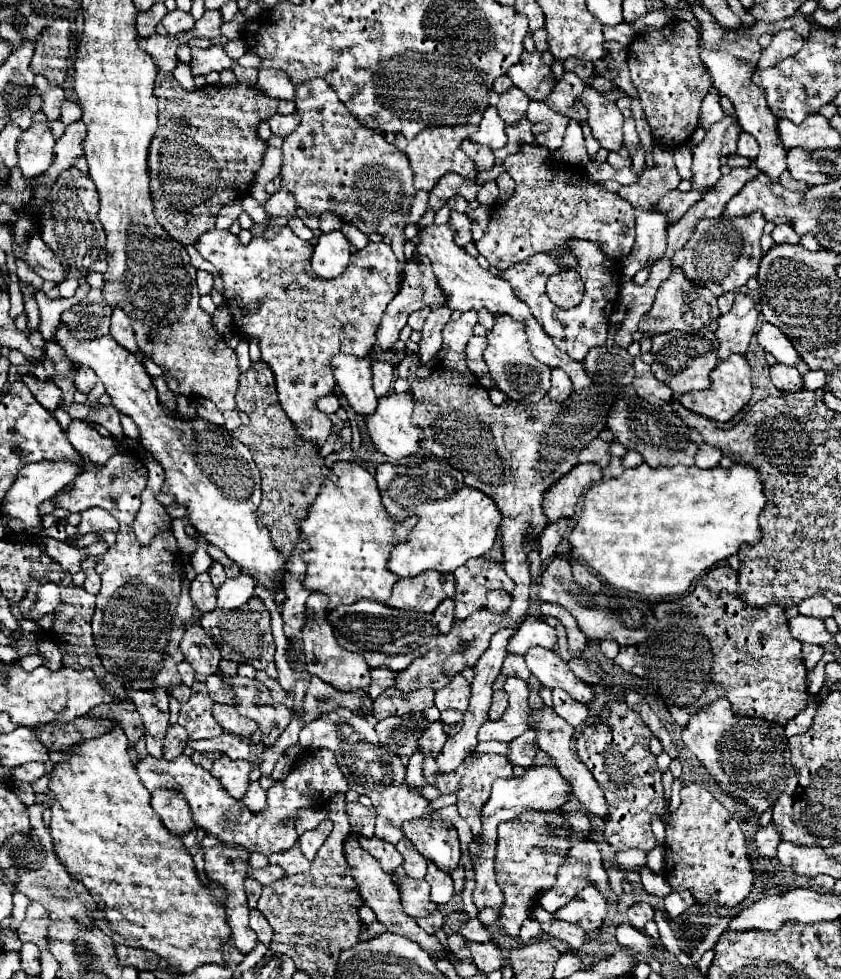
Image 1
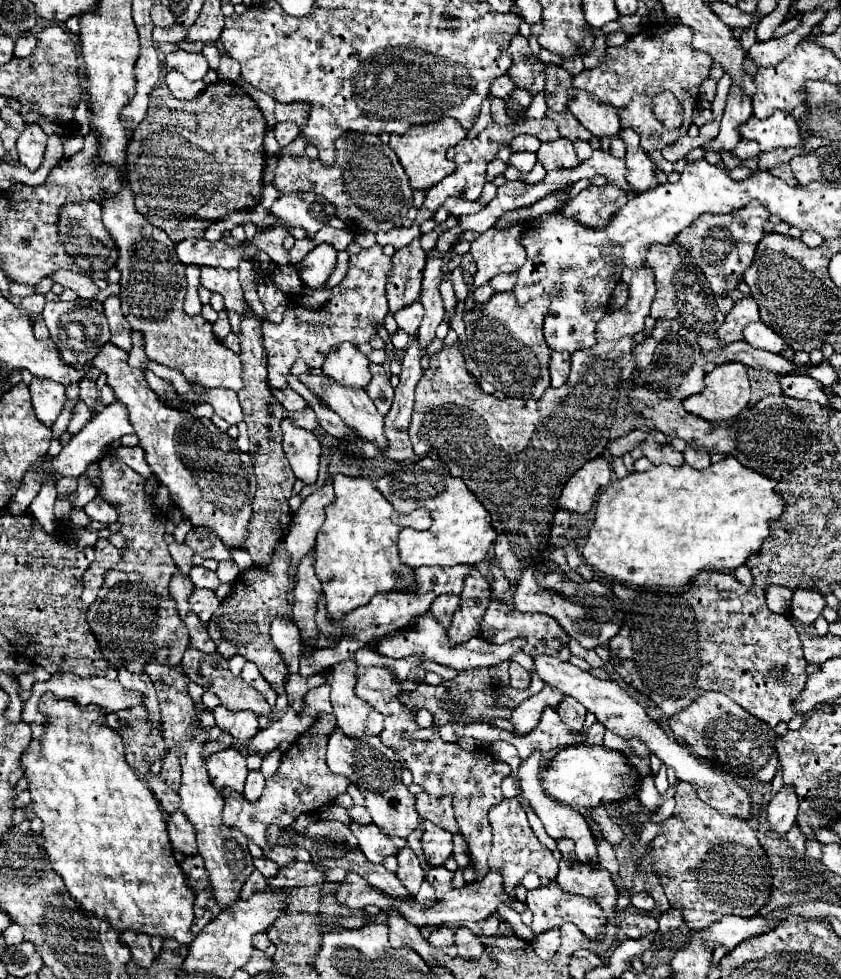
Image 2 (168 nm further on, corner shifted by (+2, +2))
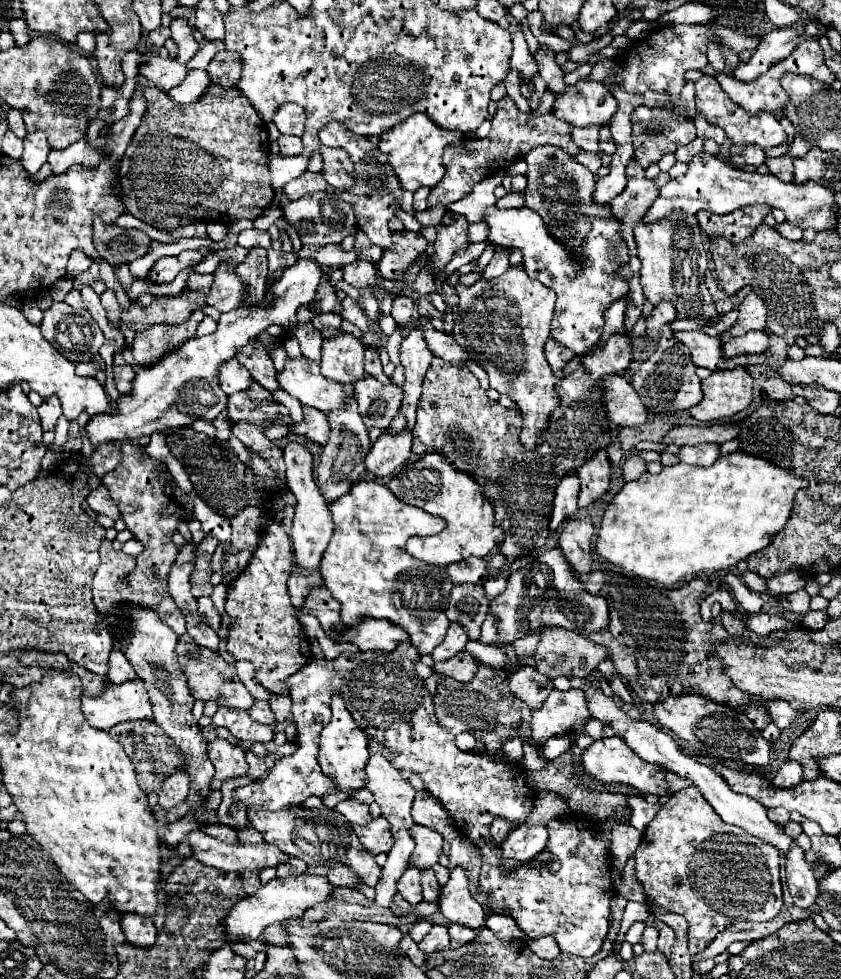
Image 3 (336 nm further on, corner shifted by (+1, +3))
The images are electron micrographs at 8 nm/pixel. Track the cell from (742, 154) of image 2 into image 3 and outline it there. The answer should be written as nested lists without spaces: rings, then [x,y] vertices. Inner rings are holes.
[[[730,146],[730,154],[732,156],[742,156],[746,164],[750,166],[760,166],[764,164],[766,156],[764,156],[764,150],[758,148],[758,146]]]

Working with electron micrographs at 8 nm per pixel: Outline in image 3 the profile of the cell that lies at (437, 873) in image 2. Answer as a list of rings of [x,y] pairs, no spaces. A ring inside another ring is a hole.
[[[454,872],[439,895],[439,910],[450,922],[478,930],[487,918],[484,908],[468,892],[468,880],[462,872]]]

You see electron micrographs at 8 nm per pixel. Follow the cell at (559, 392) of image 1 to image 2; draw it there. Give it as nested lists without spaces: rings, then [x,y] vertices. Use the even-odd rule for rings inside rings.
[[[551,353],[551,361],[549,361],[549,369],[551,369],[551,387],[561,387],[565,385],[569,371],[571,371],[571,357],[569,353]]]

